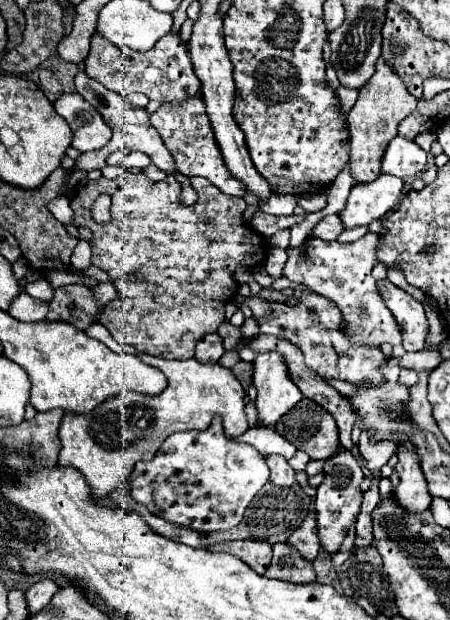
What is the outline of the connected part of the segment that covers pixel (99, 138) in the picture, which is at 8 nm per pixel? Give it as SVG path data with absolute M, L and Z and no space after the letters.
M62 94L54 102L56 112L68 122L74 132L72 144L80 152L98 150L108 144L112 130L104 122L102 114L90 106L80 94Z

